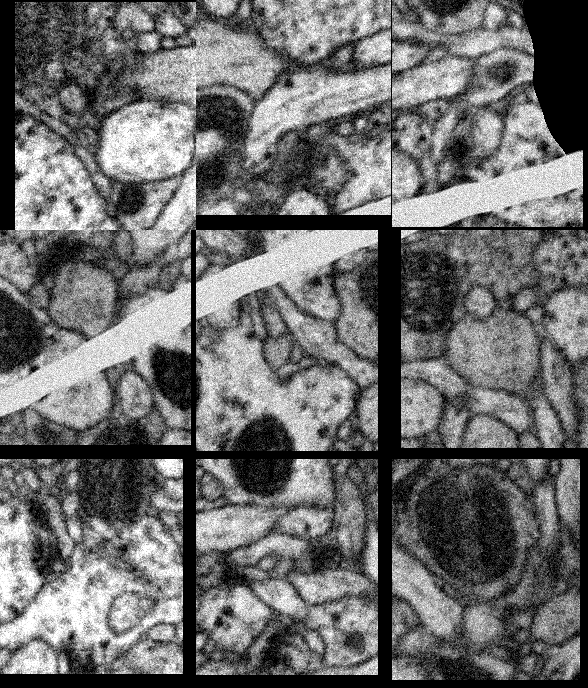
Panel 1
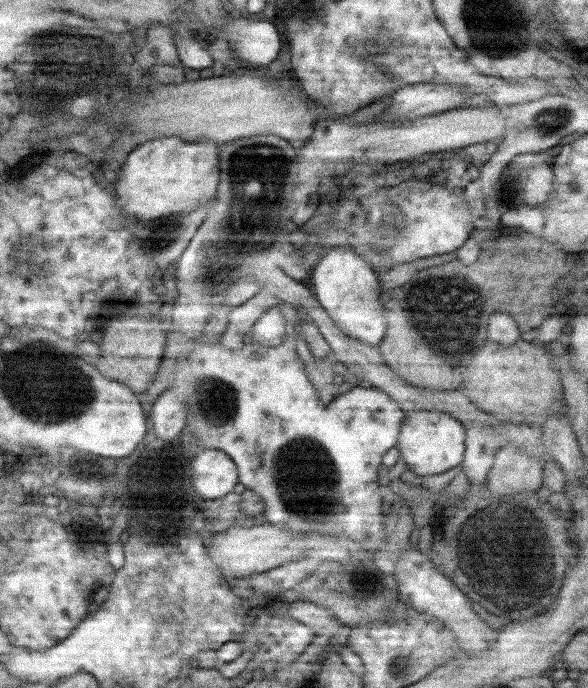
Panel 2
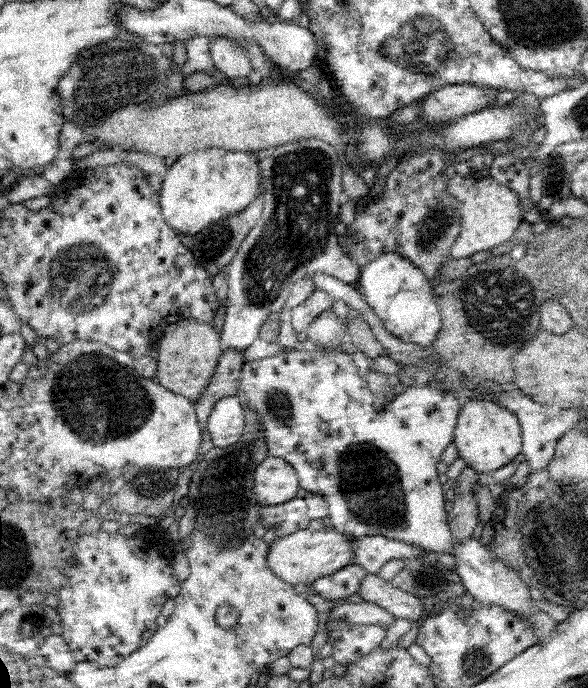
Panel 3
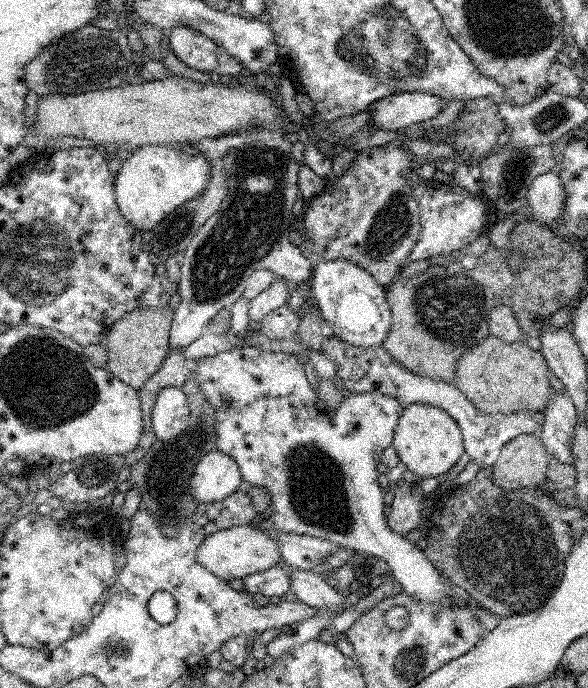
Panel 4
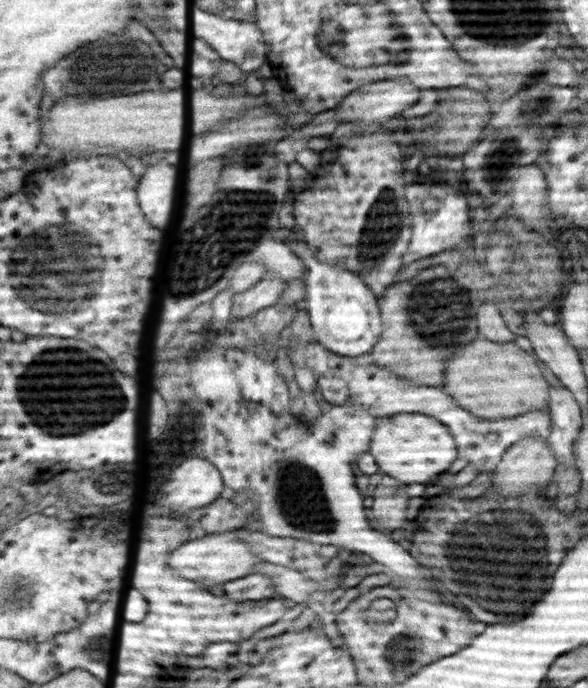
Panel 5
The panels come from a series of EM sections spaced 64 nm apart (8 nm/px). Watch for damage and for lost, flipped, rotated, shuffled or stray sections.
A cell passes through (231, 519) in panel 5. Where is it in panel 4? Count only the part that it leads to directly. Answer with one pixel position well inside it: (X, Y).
(238, 511)

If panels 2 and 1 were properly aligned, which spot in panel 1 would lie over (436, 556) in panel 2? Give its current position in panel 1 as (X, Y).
(398, 527)

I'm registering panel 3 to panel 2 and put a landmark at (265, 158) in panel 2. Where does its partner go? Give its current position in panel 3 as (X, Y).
(308, 162)

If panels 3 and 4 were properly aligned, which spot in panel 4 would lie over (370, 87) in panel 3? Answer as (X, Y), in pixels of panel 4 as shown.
(331, 86)

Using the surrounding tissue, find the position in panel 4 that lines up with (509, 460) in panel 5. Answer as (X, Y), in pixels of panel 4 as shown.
(507, 454)

